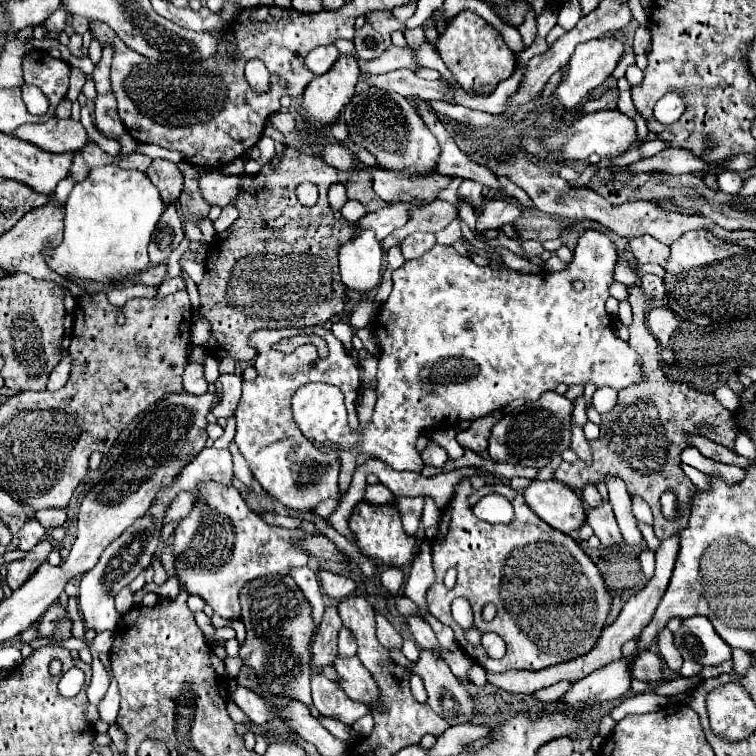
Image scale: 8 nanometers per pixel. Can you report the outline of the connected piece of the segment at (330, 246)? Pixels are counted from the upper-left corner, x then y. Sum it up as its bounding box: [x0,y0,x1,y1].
[198,147,356,361]

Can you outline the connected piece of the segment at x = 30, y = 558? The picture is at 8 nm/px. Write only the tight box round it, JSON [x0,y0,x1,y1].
[6,539,52,591]

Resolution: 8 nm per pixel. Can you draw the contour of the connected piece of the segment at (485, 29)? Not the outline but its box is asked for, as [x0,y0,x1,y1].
[436,11,516,95]

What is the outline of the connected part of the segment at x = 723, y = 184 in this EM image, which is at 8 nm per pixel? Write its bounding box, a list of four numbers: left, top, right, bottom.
[718,171,744,195]

